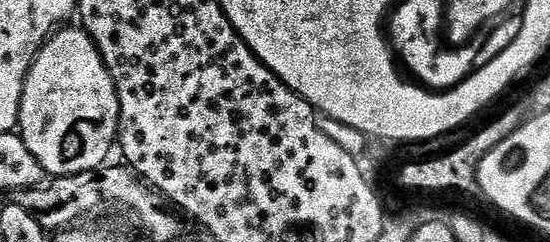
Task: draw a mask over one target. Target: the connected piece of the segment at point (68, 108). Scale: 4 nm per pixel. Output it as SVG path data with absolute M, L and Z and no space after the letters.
M82 28L67 29L56 29L32 62L23 89L17 127L17 133L23 139L25 148L33 152L41 168L51 176L80 174L99 169L110 159L119 137L119 101L113 76L109 76L109 68L105 68L101 52L95 47L87 31Z

